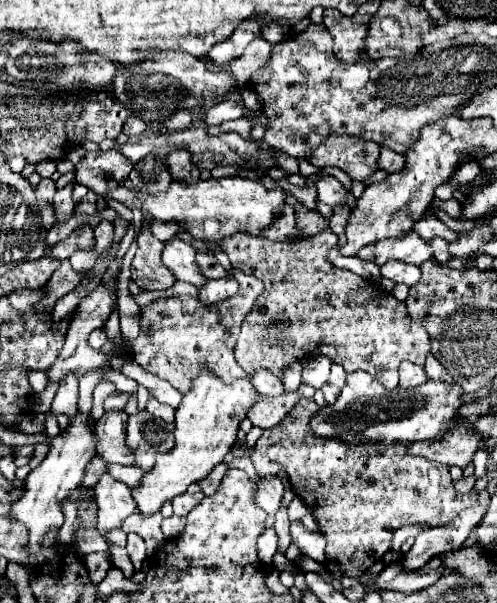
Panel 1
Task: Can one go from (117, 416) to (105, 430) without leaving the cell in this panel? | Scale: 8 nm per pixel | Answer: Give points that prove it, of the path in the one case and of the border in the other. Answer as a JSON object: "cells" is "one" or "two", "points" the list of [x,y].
{"cells":"one","points":[[112,424]]}

